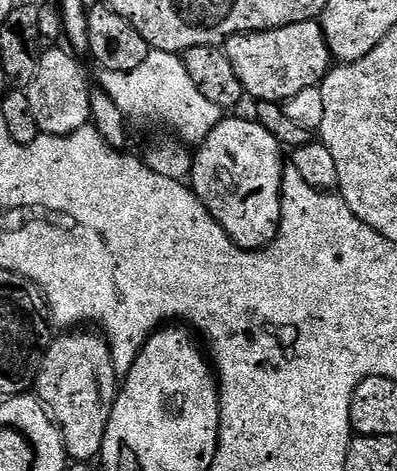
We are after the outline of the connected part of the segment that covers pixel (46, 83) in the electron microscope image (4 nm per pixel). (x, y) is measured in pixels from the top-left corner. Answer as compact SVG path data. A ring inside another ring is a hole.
M61 46L46 47L37 57L35 78L27 89L35 122L39 122L39 130L46 136L75 134L75 130L86 127L90 123L91 85L85 77L85 70L72 51L57 47Z

